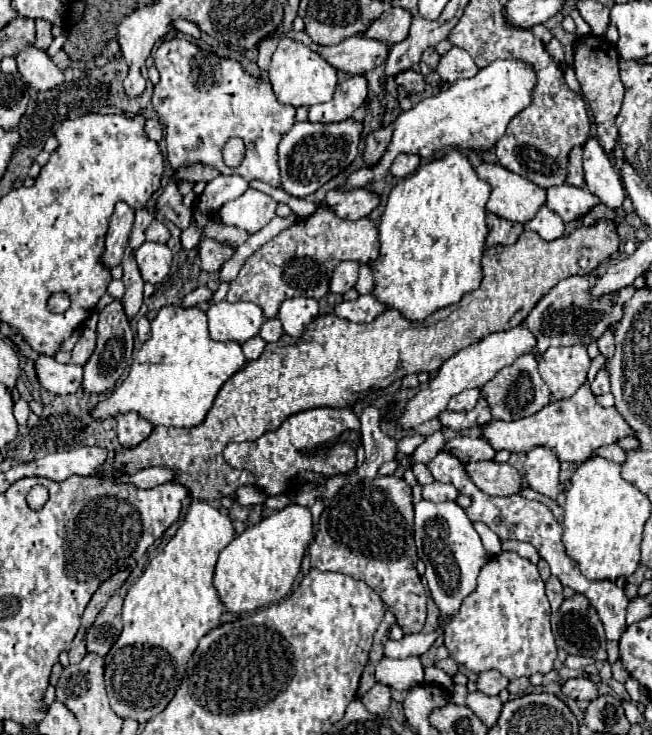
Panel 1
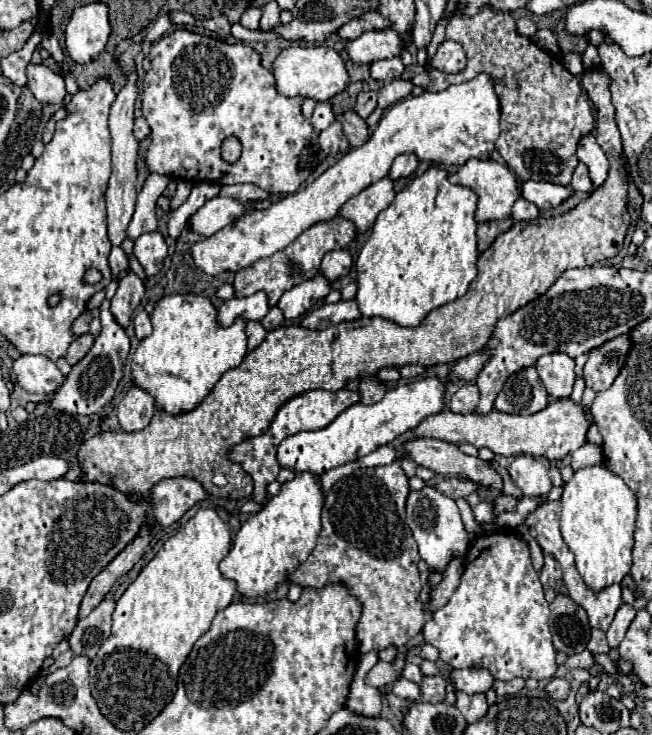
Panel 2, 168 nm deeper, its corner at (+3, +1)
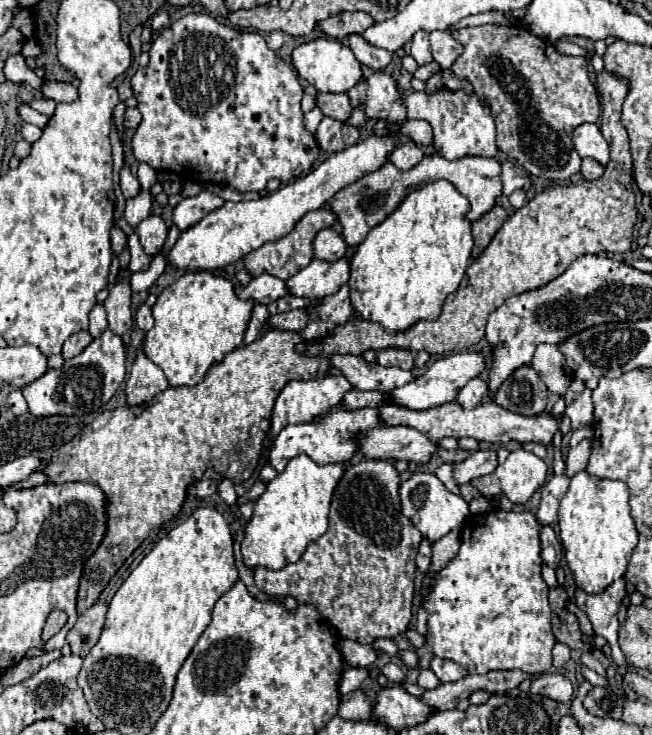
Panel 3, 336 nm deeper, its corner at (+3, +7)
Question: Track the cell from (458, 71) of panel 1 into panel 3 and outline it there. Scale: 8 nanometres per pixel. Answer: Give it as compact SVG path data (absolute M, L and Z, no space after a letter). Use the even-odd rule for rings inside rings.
M450 31L430 33L430 45L432 57L442 69L448 69L462 55L462 45L450 35Z

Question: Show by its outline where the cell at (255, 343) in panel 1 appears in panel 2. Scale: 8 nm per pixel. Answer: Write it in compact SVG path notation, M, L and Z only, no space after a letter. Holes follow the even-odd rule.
M260 321L248 323L248 325L246 325L246 335L248 335L248 351L256 349L256 347L264 341L266 333L268 333L268 331L262 327L262 323L260 323Z

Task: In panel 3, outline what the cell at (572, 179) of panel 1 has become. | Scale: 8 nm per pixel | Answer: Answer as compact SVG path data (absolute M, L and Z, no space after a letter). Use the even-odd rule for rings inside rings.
M582 159L582 169L580 169L582 177L592 181L592 179L598 179L602 173L604 173L604 167L598 165L598 161L594 159Z

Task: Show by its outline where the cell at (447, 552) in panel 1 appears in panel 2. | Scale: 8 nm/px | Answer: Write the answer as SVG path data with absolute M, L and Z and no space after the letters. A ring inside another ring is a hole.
M430 485L420 491L410 491L406 499L406 523L412 529L414 539L420 547L420 557L430 565L430 569L436 569L440 573L446 571L448 563L454 557L464 557L470 543L474 541L474 535L466 533L464 529L456 501L442 495L436 487Z

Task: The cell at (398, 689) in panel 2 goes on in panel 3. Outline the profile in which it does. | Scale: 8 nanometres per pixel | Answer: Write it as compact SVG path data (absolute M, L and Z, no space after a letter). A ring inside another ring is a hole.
M388 663L388 665L382 669L382 673L388 677L390 683L404 683L404 679L406 679L406 673L404 673L398 665L394 665L394 663Z

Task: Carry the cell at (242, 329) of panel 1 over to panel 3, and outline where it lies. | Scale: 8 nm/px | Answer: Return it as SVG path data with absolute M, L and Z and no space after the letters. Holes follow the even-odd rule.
M260 275L260 277L254 277L240 293L238 297L240 299L252 299L254 303L262 303L262 305L268 305L280 297L286 295L286 285L284 281L272 277L272 275Z

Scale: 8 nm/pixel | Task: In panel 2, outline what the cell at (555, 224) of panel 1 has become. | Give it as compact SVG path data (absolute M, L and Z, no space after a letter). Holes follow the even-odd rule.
M518 199L512 207L512 219L514 221L530 221L538 217L538 207L534 207L534 203L526 201L526 199Z

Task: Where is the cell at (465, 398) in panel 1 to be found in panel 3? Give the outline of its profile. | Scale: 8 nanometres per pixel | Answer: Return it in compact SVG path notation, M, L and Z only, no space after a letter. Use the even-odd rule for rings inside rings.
M476 377L476 379L470 379L470 381L460 389L456 401L458 401L464 409L474 409L476 405L484 403L486 395L488 395L488 385L486 385L482 379Z

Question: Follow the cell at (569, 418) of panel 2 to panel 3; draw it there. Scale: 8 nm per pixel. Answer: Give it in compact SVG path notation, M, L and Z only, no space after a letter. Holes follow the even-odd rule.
M350 389L342 403L342 407L346 409L358 409L358 407L370 407L370 405L378 405L380 409L380 417L386 425L406 425L406 427L414 427L420 433L424 433L430 441L438 443L444 437L474 437L478 441L488 441L488 443L498 443L498 445L508 445L510 441L516 443L542 443L544 447L552 445L552 439L556 435L556 431L560 429L560 419L554 417L552 413L540 413L540 415L518 415L512 413L500 405L496 405L494 401L488 401L484 405L478 405L470 411L462 409L458 403L446 403L434 409L426 409L426 411L412 411L412 409L402 409L400 405L394 405L384 393L380 391L360 391L360 389Z

